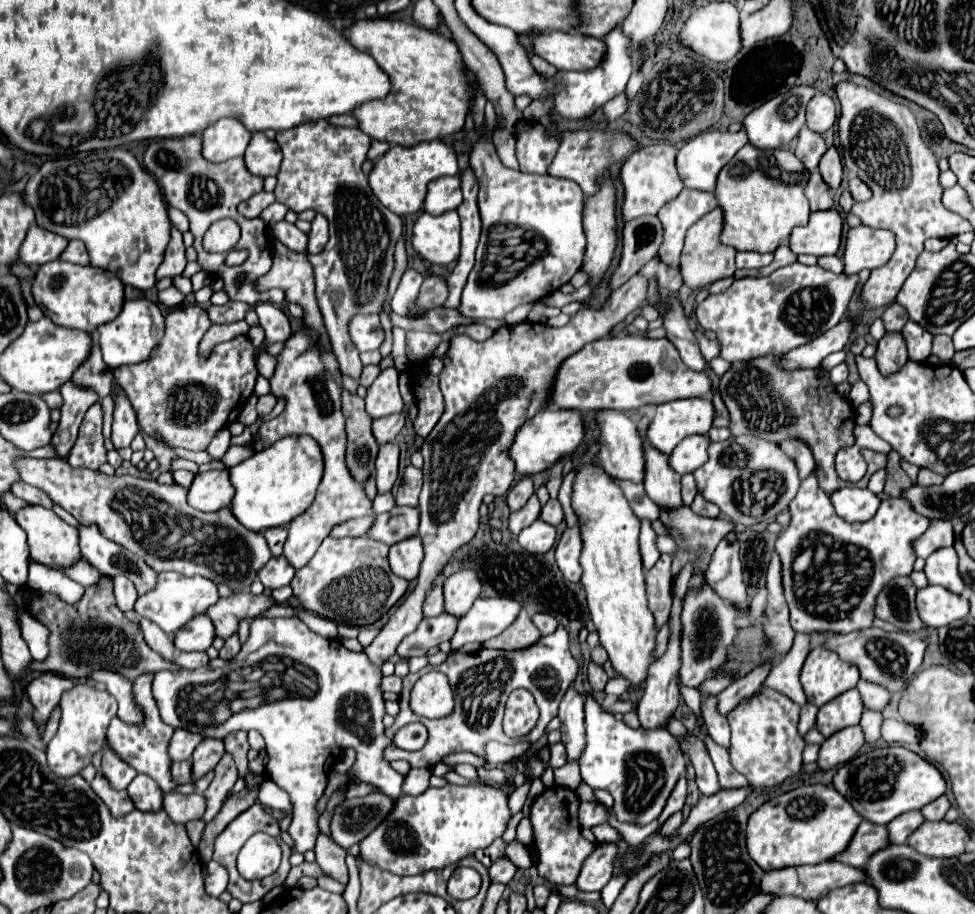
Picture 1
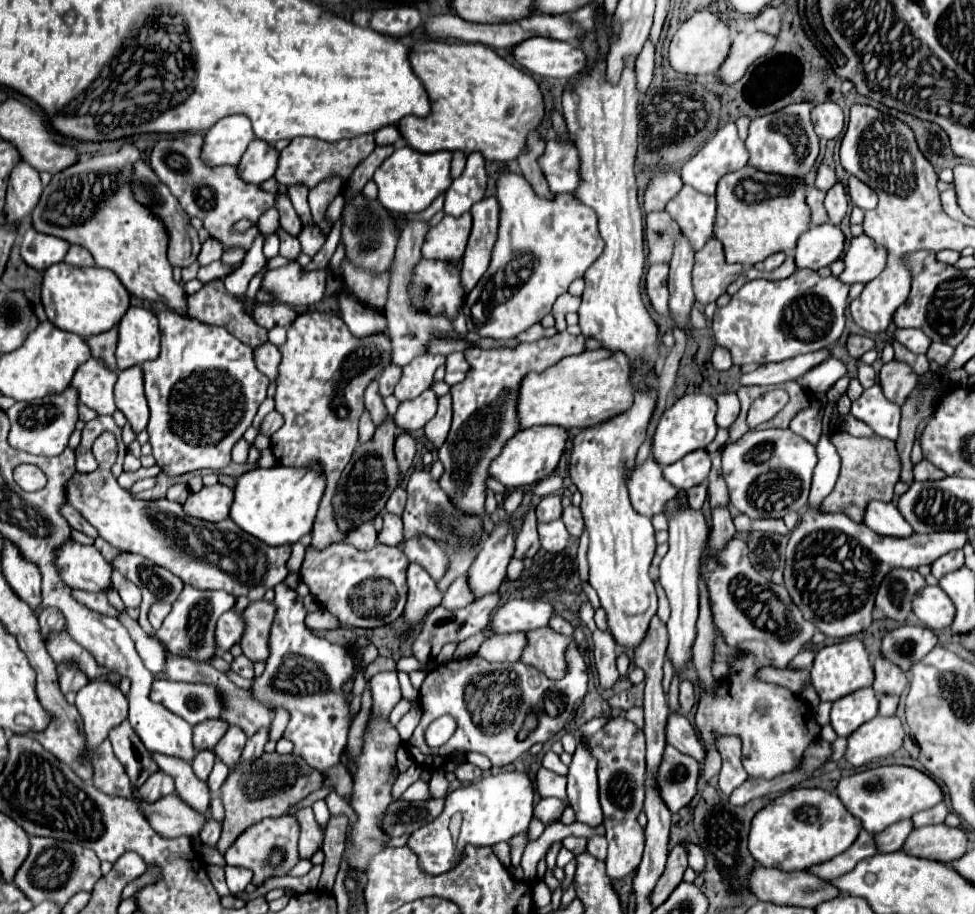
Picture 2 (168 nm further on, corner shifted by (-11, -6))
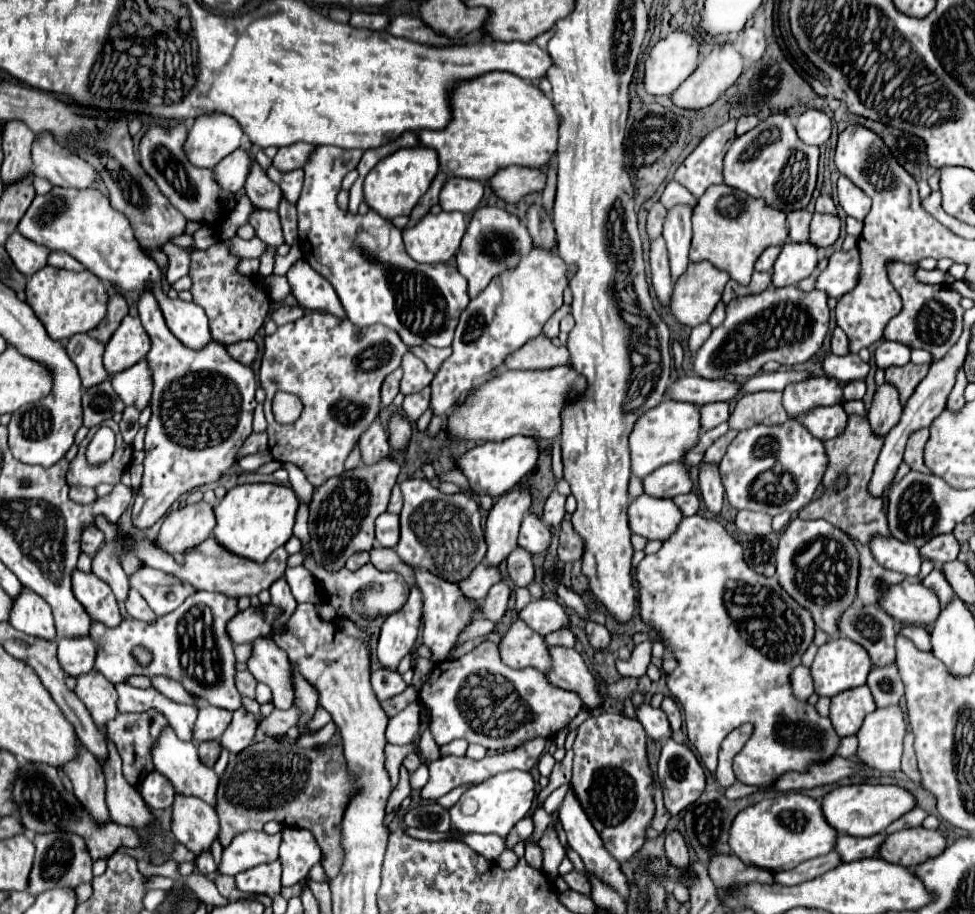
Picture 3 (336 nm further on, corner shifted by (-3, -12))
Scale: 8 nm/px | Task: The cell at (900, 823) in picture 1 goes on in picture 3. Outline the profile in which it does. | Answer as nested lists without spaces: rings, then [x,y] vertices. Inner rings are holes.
[[[877,833],[873,837],[851,837],[851,835],[841,835],[837,839],[835,849],[839,851],[841,859],[847,861],[855,861],[855,859],[865,859],[865,857],[875,857],[875,849],[879,849],[879,845],[883,843],[883,837],[887,833]]]

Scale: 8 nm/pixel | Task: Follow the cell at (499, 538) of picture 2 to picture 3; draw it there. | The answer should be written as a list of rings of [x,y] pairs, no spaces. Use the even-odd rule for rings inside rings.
[[[527,491],[505,493],[493,505],[485,523],[487,555],[483,561],[487,565],[499,567],[505,561],[505,557],[517,547],[519,525],[529,505],[531,505],[531,497]]]

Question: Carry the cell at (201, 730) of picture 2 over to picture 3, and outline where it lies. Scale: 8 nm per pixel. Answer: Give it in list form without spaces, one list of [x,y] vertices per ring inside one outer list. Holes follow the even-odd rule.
[[[203,703],[199,707],[199,717],[193,729],[193,741],[195,743],[203,743],[203,741],[217,741],[223,731],[227,729],[227,725],[231,723],[231,711],[227,709],[219,709],[213,705]]]

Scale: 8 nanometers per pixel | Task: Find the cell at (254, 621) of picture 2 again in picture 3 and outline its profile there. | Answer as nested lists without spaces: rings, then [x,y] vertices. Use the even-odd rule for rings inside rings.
[[[268,637],[257,638],[251,647],[247,669],[257,681],[271,687],[277,709],[289,709],[293,705],[293,682],[287,654]]]

